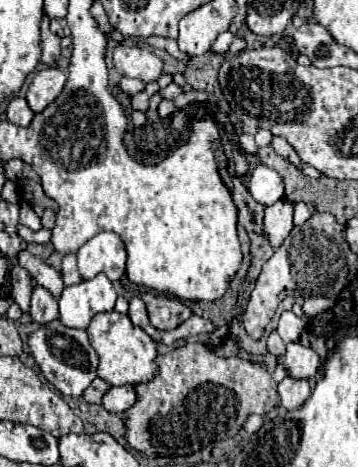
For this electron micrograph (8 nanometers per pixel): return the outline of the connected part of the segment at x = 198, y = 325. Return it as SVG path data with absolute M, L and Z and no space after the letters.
M192 315L188 321L184 321L174 331L166 331L166 345L172 345L178 339L186 339L186 337L200 335L200 333L212 333L212 331L214 331L214 325L208 319Z

